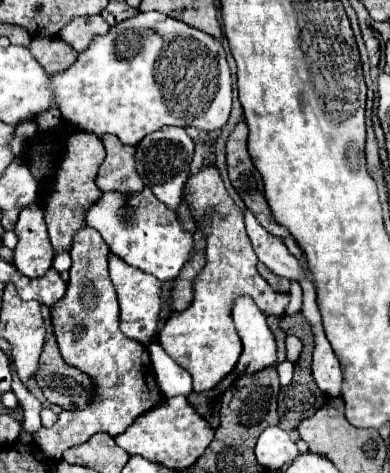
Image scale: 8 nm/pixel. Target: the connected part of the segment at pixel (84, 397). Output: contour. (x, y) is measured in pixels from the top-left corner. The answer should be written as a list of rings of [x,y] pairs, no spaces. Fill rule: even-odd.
[[[42,305],[42,317],[44,317],[44,325],[46,325],[46,343],[44,343],[44,349],[42,349],[42,355],[40,355],[40,369],[36,373],[36,381],[38,381],[44,397],[50,403],[60,405],[62,409],[84,409],[84,407],[88,407],[88,403],[92,403],[92,395],[96,393],[96,383],[84,371],[68,365],[60,357],[56,335],[54,335],[54,327],[52,327],[50,309],[44,307],[44,305]]]

